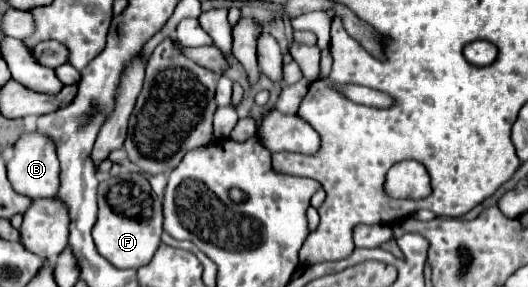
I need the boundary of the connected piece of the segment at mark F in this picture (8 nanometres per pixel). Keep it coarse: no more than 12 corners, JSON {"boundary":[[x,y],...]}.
{"boundary":[[142,174],[98,186],[92,238],[114,268],[160,246],[162,202]]}

